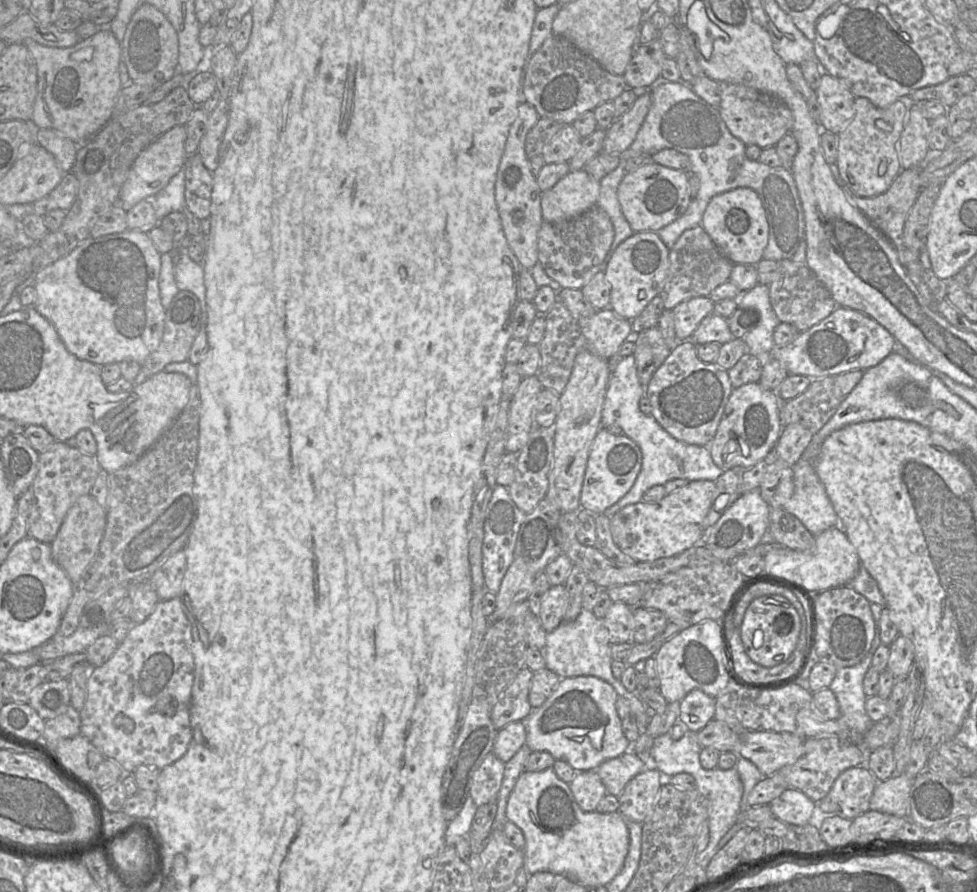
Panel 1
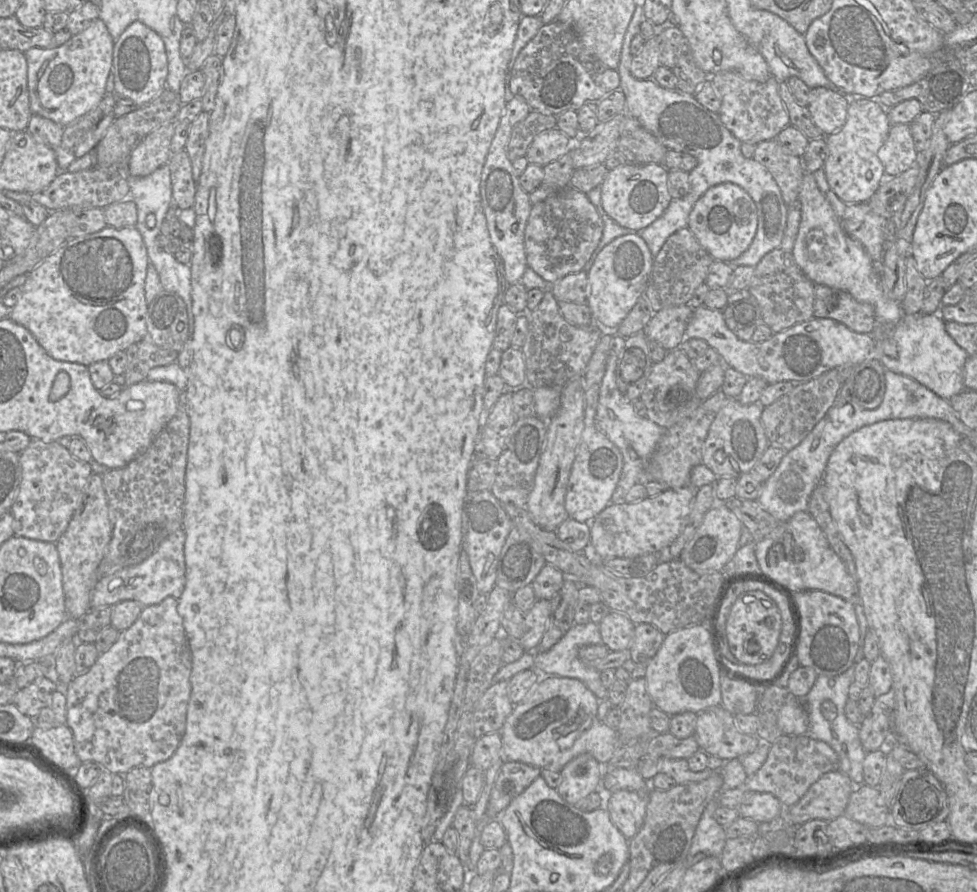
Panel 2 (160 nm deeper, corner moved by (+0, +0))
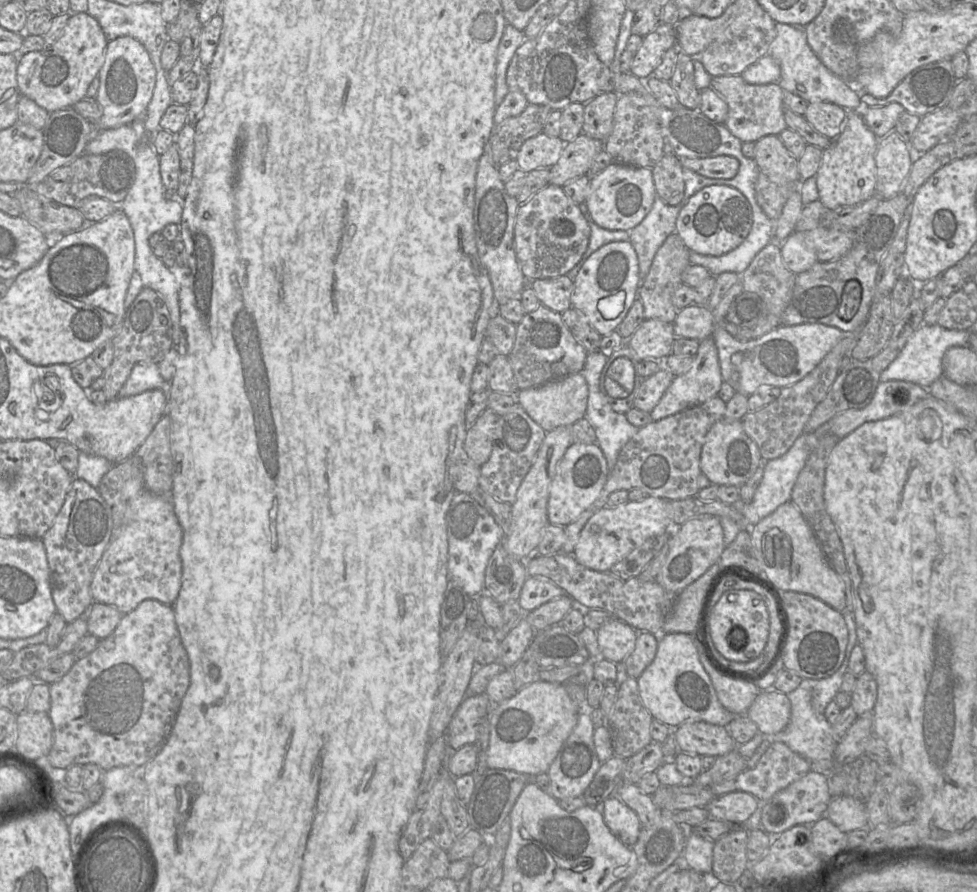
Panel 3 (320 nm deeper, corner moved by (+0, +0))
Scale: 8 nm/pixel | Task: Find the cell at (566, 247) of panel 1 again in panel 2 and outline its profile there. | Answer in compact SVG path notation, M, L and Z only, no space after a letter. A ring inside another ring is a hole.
M571 186L558 189L531 207L524 232L528 267L548 283L577 273L592 256L602 233L603 220L587 195Z

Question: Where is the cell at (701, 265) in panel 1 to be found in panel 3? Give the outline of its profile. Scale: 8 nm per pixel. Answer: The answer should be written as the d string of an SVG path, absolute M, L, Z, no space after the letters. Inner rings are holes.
M676 233L670 234L656 252L646 277L641 281L638 298L643 304L645 319L658 319L673 323L678 310L672 303L676 288L682 284L682 274L690 265L690 251L681 237Z

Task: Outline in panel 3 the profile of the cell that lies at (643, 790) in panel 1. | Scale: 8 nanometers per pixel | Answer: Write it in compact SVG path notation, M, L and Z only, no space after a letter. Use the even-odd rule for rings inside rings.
M617 795L603 801L603 817L611 832L626 846L637 842L642 825L636 812Z

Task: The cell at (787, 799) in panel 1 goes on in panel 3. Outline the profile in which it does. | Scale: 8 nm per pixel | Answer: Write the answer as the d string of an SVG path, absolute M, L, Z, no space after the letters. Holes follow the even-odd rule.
M733 791L715 797L706 808L711 818L739 827L754 814L759 806L760 801L752 794Z

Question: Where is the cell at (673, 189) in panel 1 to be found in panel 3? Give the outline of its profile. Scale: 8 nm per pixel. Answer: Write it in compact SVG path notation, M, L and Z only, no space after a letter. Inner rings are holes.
M612 162L602 172L590 177L585 204L591 219L601 228L629 231L648 214L656 196L652 169Z

